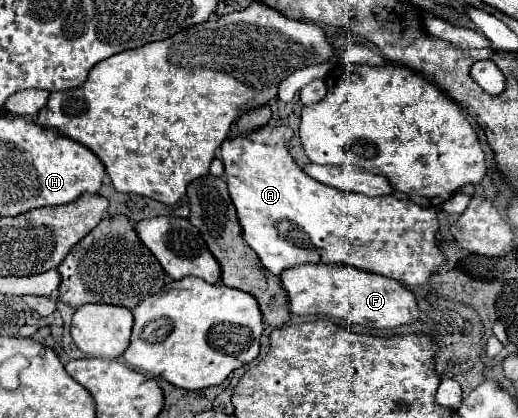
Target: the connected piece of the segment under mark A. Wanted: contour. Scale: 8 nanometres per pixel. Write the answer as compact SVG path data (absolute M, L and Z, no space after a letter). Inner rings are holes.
M263 126L247 136L229 136L221 144L221 158L225 166L225 182L229 184L231 200L237 208L237 218L243 230L243 238L257 252L263 266L279 276L285 268L325 262L325 264L351 264L367 272L383 274L399 280L405 286L427 284L429 274L439 268L445 258L437 248L435 234L439 232L437 212L413 204L411 200L399 200L395 196L369 198L363 194L353 194L345 190L335 190L333 186L321 184L307 176L301 166L295 164L287 150L289 140L295 136L289 126Z

